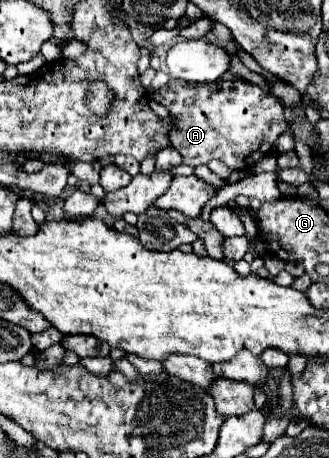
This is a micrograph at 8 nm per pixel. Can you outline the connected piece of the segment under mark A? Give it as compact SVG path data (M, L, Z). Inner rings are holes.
M230 71L214 83L170 81L153 92L152 100L164 105L176 121L170 143L182 153L184 163L192 167L220 159L236 171L248 169L264 157L272 149L276 137L288 129L282 105L258 85Z

